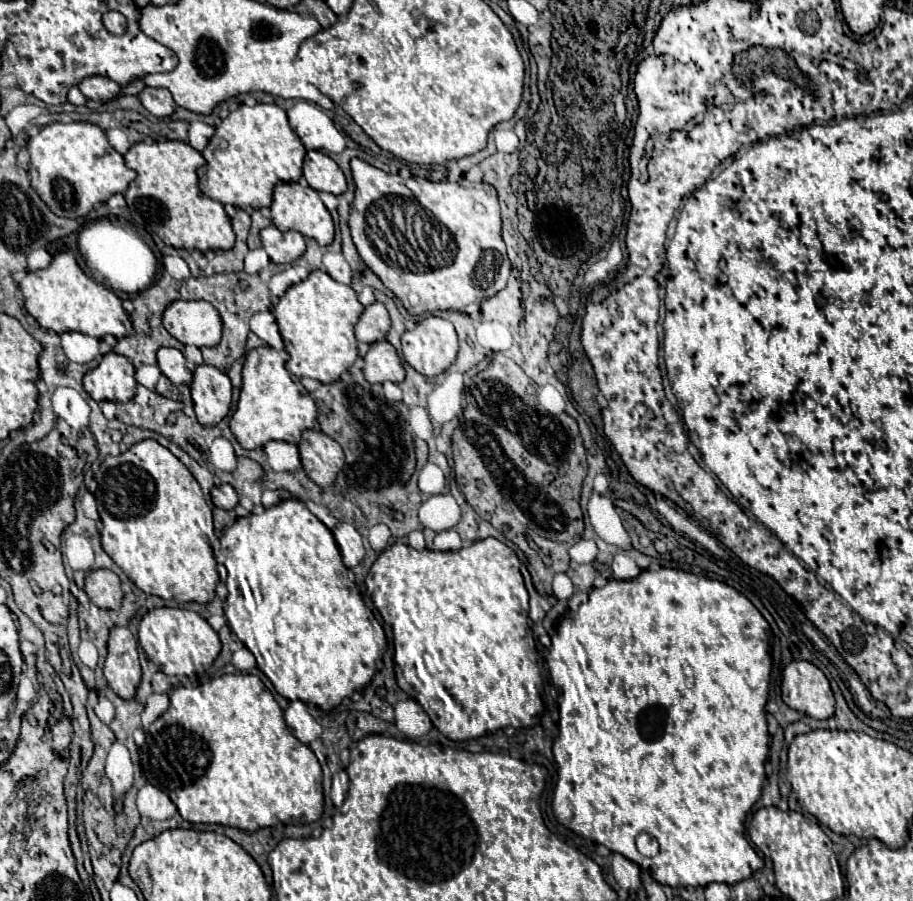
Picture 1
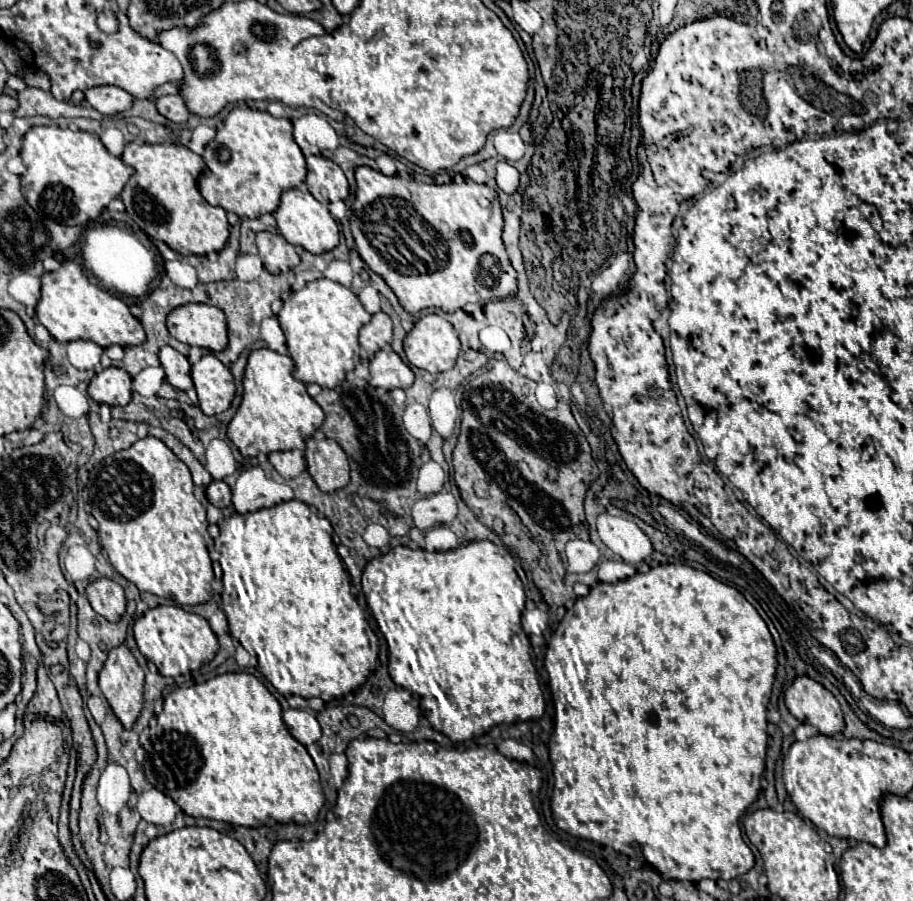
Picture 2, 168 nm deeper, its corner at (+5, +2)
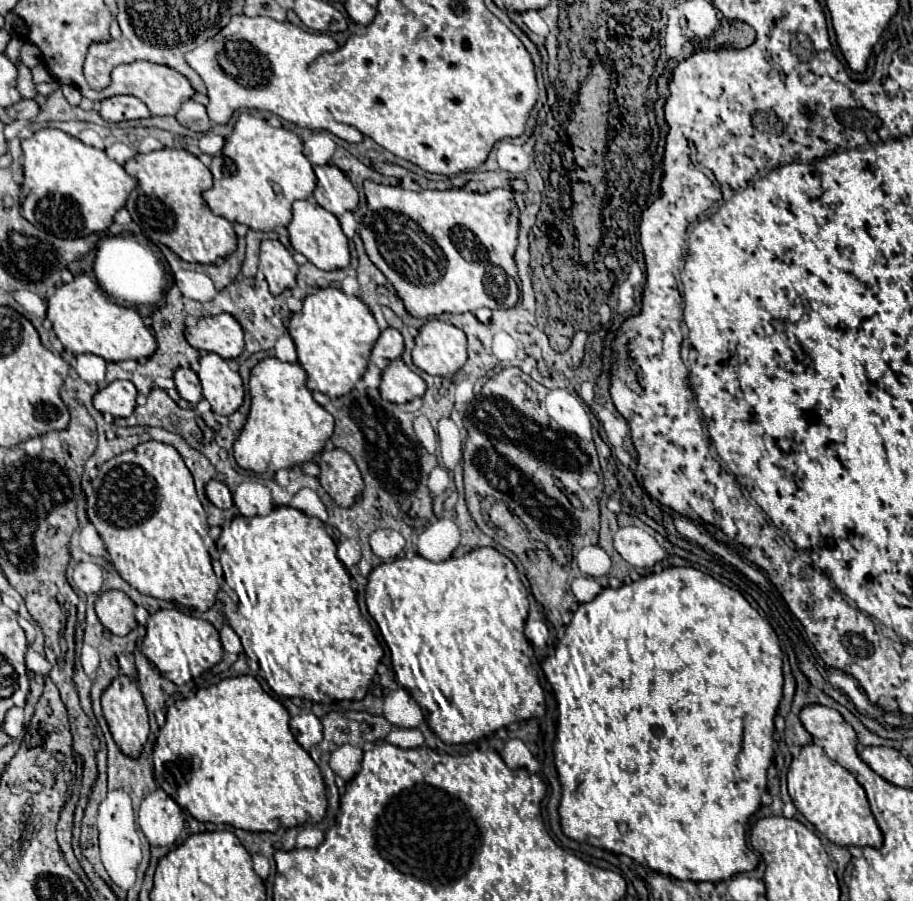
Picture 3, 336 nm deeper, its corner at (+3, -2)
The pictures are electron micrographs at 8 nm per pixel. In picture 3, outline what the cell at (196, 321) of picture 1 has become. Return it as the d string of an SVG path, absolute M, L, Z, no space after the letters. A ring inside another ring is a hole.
M228 313L198 319L194 327L186 329L186 341L200 351L218 353L222 359L236 359L244 351L244 331Z

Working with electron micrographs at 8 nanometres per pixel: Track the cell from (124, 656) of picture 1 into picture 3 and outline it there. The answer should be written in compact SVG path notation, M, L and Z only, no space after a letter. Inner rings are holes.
M128 677L114 679L112 685L102 695L102 711L104 711L104 719L108 723L108 729L116 741L116 745L120 747L120 751L128 757L140 757L142 747L150 735L150 727L148 727L148 713L146 713L144 697L142 697L138 685L134 681L130 681Z

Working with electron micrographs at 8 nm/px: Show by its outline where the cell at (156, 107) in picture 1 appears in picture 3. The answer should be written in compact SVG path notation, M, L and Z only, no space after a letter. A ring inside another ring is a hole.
M186 101L180 111L176 113L176 119L180 125L196 131L196 133L208 133L212 129L210 117L206 113L206 107L196 101Z

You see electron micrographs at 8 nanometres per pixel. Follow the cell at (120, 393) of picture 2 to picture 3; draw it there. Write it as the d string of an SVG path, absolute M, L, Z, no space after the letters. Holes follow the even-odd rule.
M114 381L94 397L94 407L100 413L110 413L118 417L130 417L136 407L138 391L130 381Z

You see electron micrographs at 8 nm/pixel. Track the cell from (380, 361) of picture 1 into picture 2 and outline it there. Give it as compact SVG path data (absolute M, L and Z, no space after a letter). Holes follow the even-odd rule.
M380 349L370 359L370 385L382 387L382 389L406 389L414 381L414 373L410 367L392 351L392 349Z

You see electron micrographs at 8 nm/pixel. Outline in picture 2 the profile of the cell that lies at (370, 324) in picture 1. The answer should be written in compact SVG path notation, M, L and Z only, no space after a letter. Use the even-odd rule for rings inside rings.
M378 311L372 315L372 319L360 329L360 345L370 353L374 355L378 349L386 347L392 339L392 321L386 313Z

